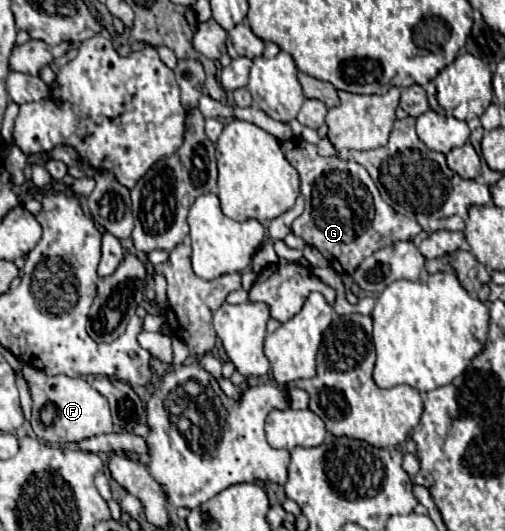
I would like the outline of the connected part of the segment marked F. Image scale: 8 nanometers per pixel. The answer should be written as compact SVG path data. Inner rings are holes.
M22 365L22 375L32 391L32 419L30 425L34 433L48 443L78 443L92 435L112 433L112 419L106 399L94 391L84 379L72 379L66 375L48 377L32 365Z

